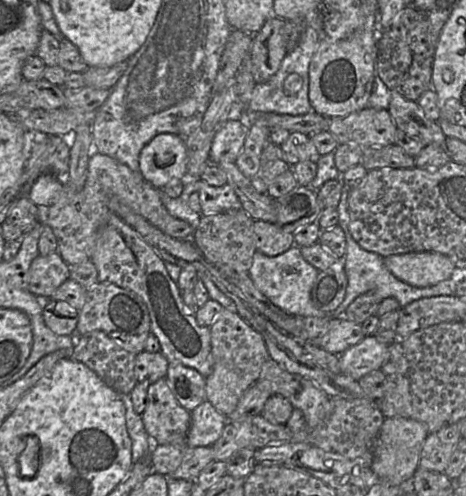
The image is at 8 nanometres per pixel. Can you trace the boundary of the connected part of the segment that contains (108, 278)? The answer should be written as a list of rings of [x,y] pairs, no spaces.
[[[109,213],[100,228],[91,261],[97,269],[99,283],[113,283],[141,297],[150,316],[151,333],[158,339],[160,352],[169,363],[179,362],[197,370],[204,378],[212,373],[214,360],[209,327],[200,326],[194,310],[184,304],[181,291],[169,276],[164,261],[116,214]]]

